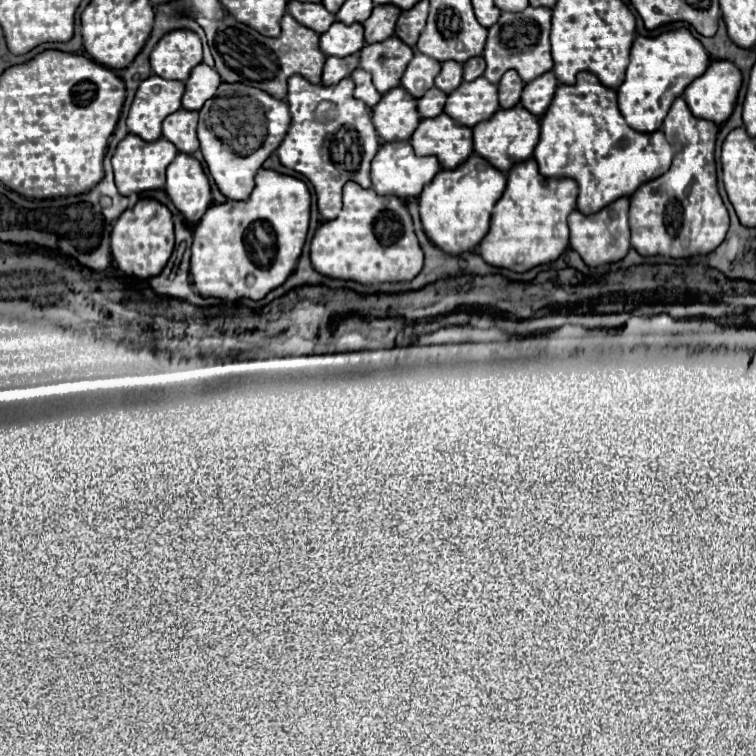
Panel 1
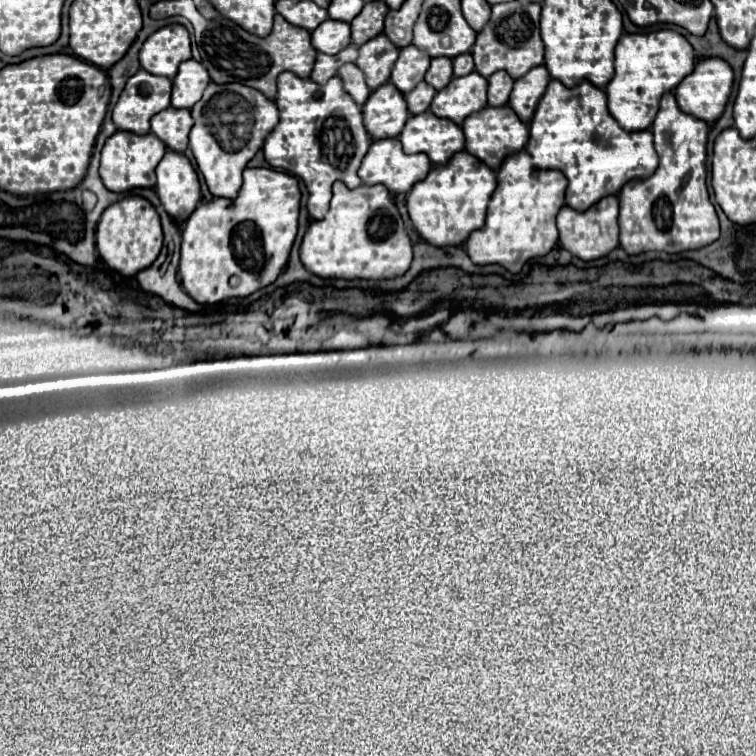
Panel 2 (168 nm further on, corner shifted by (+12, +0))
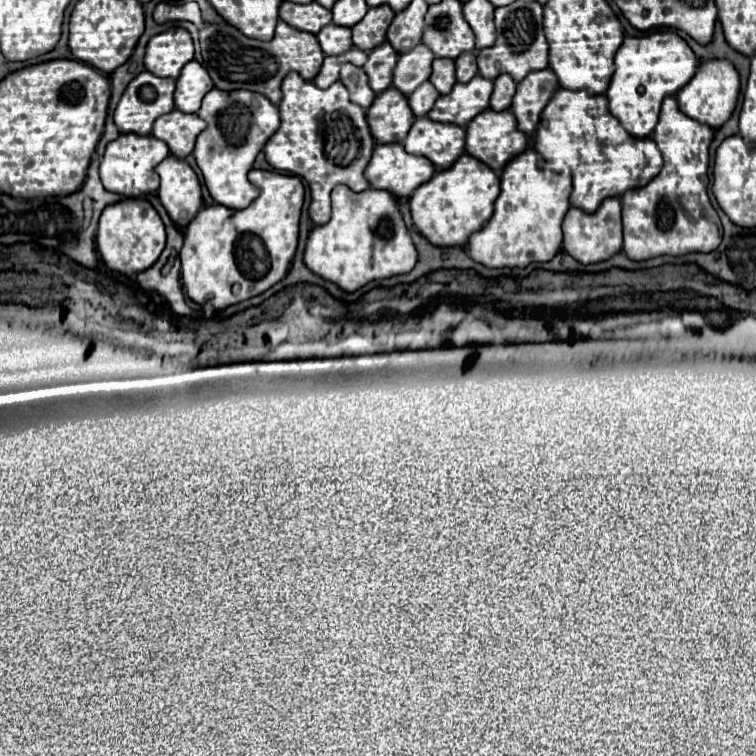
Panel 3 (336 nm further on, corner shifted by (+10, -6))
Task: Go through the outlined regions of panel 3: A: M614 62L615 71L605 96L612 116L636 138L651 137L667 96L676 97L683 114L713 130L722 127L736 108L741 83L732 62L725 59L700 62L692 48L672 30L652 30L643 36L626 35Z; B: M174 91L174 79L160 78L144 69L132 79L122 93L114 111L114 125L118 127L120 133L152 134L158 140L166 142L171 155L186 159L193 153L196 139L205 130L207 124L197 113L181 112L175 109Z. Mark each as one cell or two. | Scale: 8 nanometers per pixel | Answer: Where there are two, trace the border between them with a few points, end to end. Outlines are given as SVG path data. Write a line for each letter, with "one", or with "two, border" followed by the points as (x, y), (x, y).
A: two, border (700, 62), (691, 78), (675, 96)
B: two, border (175, 109), (162, 114), (152, 124), (151, 133)

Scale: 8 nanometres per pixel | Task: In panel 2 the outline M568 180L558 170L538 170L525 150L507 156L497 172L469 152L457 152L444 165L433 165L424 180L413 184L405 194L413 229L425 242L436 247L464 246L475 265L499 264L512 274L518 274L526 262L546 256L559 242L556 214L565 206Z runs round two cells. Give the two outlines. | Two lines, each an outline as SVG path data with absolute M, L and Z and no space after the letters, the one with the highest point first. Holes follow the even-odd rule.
M525 150L507 156L497 173L497 185L488 207L485 224L471 232L464 243L475 265L499 264L518 274L526 262L546 256L559 242L556 214L565 206L568 180L558 170L538 170Z
M457 152L444 165L433 165L424 180L405 194L413 229L425 242L436 247L464 246L474 230L484 226L489 200L497 185L497 173L469 152Z

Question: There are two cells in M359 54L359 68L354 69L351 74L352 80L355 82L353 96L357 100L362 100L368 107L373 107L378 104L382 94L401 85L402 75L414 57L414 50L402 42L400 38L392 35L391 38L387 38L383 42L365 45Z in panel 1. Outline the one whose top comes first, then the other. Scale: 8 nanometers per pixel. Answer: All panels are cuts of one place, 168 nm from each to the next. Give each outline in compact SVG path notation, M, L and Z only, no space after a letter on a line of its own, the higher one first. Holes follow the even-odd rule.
M392 35L383 42L365 45L359 54L359 67L372 75L374 86L382 95L401 85L402 75L414 57L414 50Z
M359 67L354 69L351 77L355 82L353 96L357 100L362 100L368 107L373 107L375 104L378 104L381 95L374 86L372 75L367 70Z

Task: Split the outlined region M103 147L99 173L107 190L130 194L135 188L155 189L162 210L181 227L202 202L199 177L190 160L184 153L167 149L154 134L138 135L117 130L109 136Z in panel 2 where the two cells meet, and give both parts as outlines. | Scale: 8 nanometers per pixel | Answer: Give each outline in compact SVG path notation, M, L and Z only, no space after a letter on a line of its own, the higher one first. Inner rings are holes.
M117 130L109 136L103 147L99 173L107 190L130 194L130 191L135 188L155 189L157 182L155 169L167 151L162 140L151 133L138 135Z
M167 149L158 166L155 191L165 210L178 226L184 226L202 202L197 172L184 153Z

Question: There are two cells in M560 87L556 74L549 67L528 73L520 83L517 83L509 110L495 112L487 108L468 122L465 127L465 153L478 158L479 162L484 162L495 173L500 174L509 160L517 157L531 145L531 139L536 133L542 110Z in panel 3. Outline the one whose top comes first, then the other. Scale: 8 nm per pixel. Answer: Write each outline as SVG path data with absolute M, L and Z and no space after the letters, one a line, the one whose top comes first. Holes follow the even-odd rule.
M549 67L530 72L517 83L510 109L516 117L518 130L534 138L543 108L560 87L556 74Z
M487 108L487 110L477 114L471 122L468 122L465 130L465 153L478 158L479 162L484 162L497 174L503 171L509 160L517 157L518 154L521 154L523 150L527 150L527 147L531 145L531 138L518 130L516 117L512 109L495 112Z

